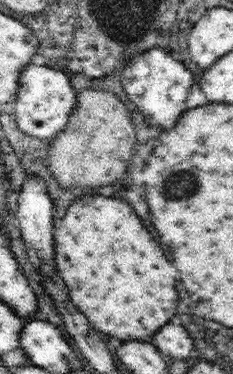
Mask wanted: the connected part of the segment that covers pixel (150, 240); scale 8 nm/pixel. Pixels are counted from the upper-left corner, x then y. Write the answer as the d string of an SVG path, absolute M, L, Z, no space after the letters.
M104 195L76 199L68 207L64 219L54 221L54 245L56 265L60 277L68 285L72 303L98 331L116 339L146 339L174 317L178 305L178 293L174 289L176 269L166 259L160 245L154 243L154 237L146 231L134 209L122 199L110 199Z

